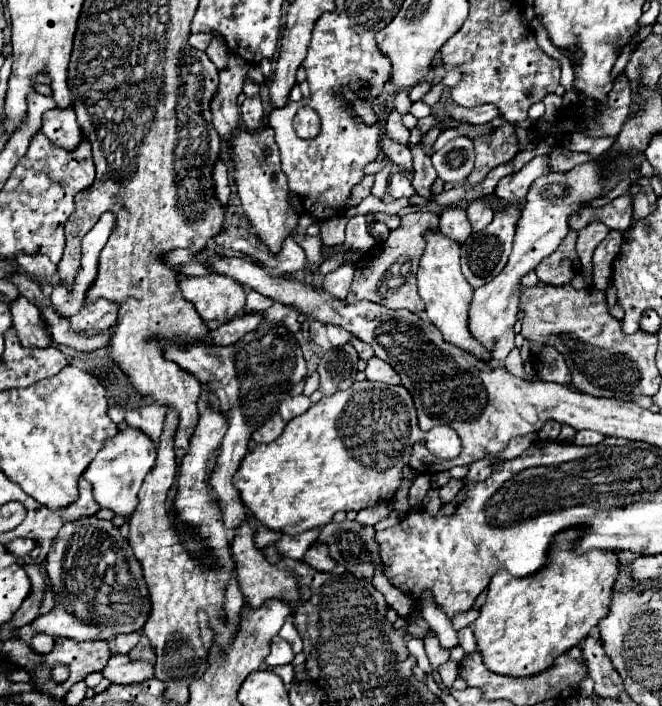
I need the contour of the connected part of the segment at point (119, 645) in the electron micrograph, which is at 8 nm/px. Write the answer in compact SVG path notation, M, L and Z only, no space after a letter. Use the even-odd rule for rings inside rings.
M132 632L132 634L120 634L120 636L116 636L114 638L114 646L116 646L116 652L118 654L128 654L132 648L134 648L134 644L140 640L140 632Z

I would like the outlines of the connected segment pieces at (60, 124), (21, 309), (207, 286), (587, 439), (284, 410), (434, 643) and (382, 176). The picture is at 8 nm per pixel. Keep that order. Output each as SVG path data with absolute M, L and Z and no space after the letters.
M52 108L42 116L40 130L54 146L64 150L74 150L82 142L82 130L76 122L74 108Z
M24 296L12 300L8 308L14 318L12 328L16 328L16 334L22 346L44 348L50 344L50 334L44 330L44 318L42 318L40 308L24 300Z
M208 274L198 278L180 280L182 296L194 304L204 322L218 320L228 322L244 312L246 294L236 280L220 274Z
M578 430L574 442L578 446L592 446L592 444L600 444L604 440L604 436L600 432L592 432L592 430Z
M300 394L300 396L288 396L280 404L280 416L284 418L284 422L290 422L292 418L304 414L310 406L312 406L312 402L304 394Z
M432 630L426 632L424 636L424 646L426 646L426 654L428 654L428 660L430 660L430 666L436 670L438 666L442 666L444 662L448 662L448 650L446 648L440 648L440 642L438 638L434 636Z
M378 172L376 176L374 176L374 186L372 186L372 194L374 196L384 196L384 192L386 192L386 188L388 188L388 176L390 176L390 172Z

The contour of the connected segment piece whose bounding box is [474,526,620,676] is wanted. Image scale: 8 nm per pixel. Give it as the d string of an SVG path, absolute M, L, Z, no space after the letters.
M574 526L556 534L548 560L532 576L516 578L508 570L492 576L486 604L474 622L478 652L488 670L506 676L532 676L552 666L554 658L580 644L608 614L612 586L618 578L618 554L590 550L578 554L576 542L584 528Z

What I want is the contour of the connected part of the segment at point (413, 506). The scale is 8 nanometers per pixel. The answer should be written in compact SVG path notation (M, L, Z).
M418 476L418 478L412 482L412 486L410 486L410 490L408 490L410 510L420 510L420 508L422 508L422 500L424 500L428 488L430 488L430 476Z

